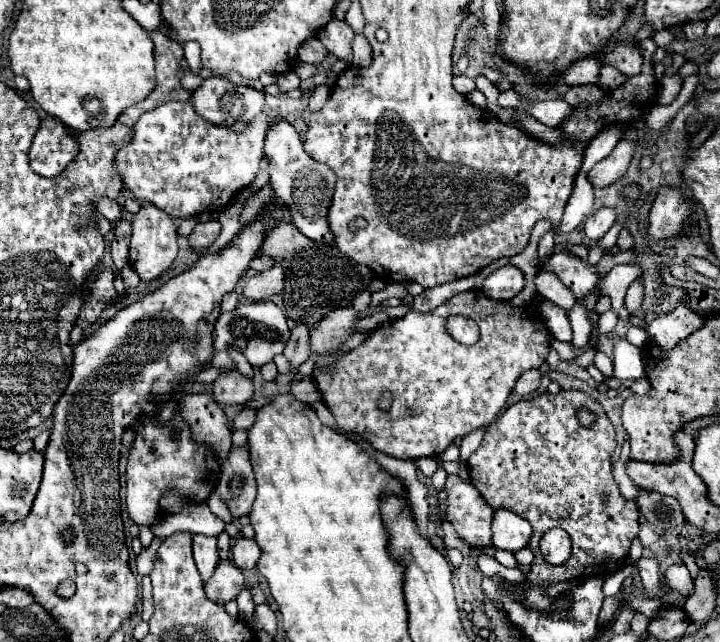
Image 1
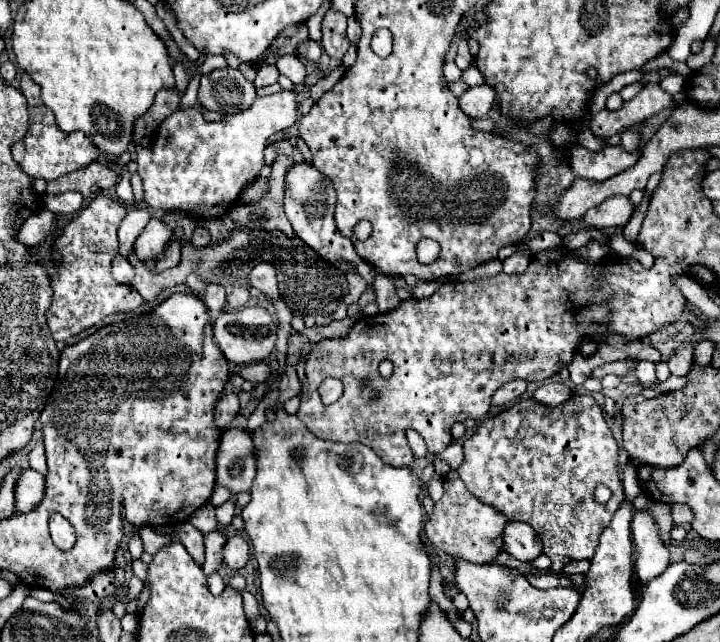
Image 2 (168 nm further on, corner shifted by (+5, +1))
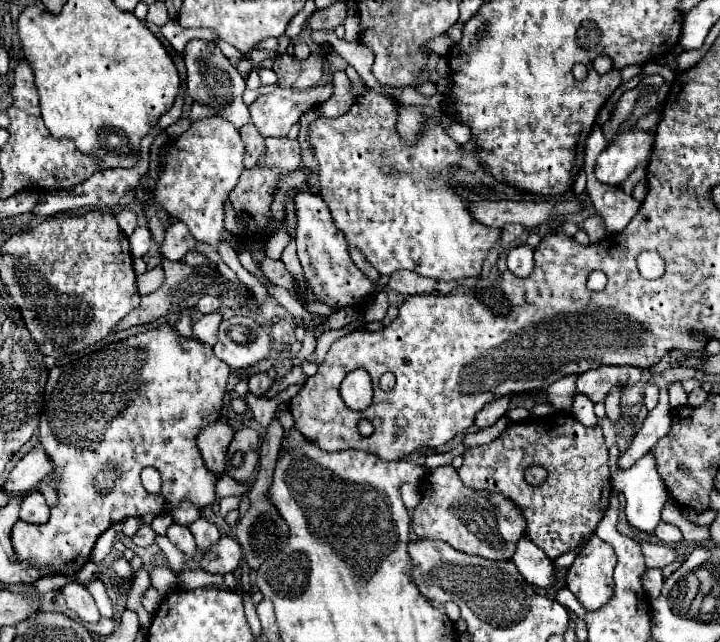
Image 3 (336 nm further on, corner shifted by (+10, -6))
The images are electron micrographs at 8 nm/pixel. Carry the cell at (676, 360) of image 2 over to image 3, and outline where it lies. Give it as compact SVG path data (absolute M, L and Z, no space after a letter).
M674 381L674 383L670 385L668 393L670 393L670 405L672 405L672 407L684 407L684 405L686 405L688 395L686 395L686 391L684 391L684 387L682 387L680 381Z

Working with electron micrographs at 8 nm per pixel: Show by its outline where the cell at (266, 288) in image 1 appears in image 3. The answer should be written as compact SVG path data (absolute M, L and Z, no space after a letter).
M220 311L210 313L210 315L204 315L202 319L198 319L194 323L194 337L198 337L206 345L214 345L216 339L218 339L218 327L220 327L222 319L224 317L222 317Z

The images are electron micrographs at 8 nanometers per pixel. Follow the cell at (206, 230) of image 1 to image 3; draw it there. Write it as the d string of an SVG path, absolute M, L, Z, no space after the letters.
M174 223L166 231L166 239L164 245L160 247L160 253L170 261L180 261L194 247L196 247L196 239L190 235L188 227L184 223Z

